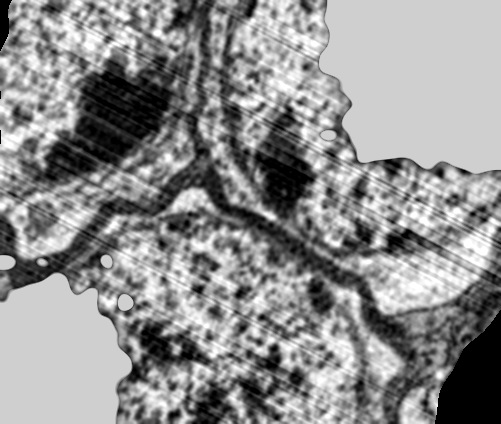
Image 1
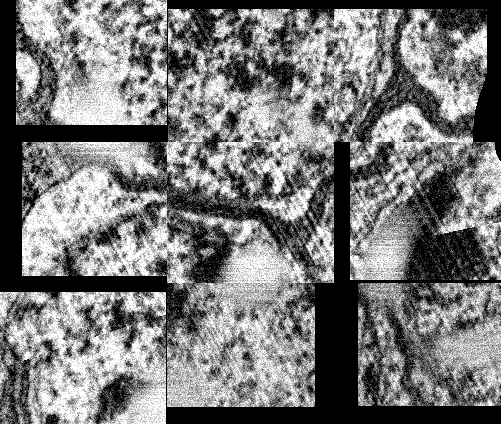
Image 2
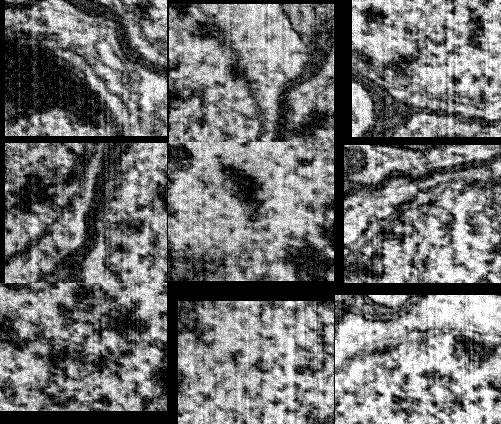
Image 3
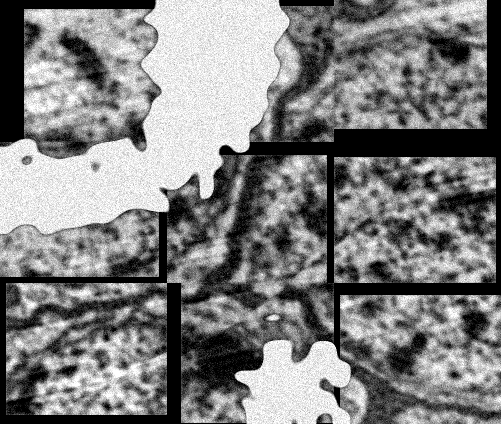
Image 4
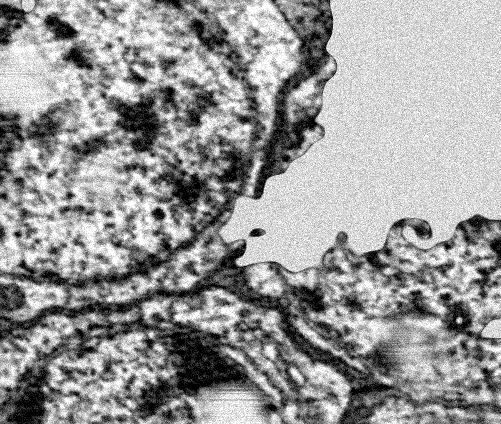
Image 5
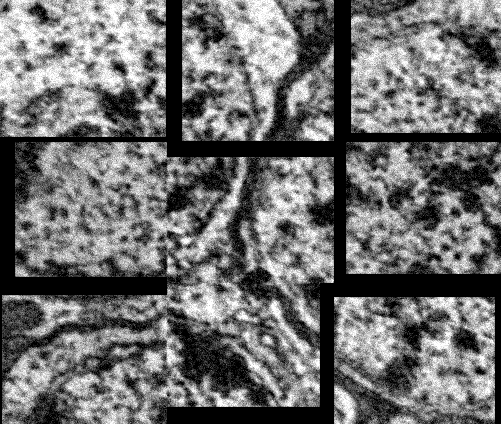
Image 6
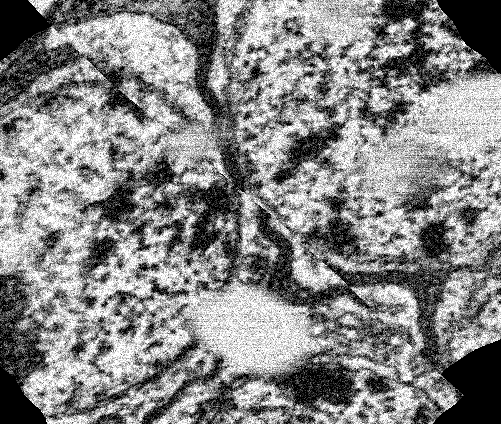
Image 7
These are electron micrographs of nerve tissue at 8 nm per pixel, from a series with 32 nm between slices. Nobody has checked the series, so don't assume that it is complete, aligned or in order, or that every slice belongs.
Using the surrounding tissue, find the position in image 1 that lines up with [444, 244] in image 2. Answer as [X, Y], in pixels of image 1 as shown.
[117, 116]

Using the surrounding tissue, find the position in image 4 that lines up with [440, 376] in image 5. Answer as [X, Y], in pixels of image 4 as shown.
[456, 381]

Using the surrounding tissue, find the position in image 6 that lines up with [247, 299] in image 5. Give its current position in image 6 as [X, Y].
[248, 287]

